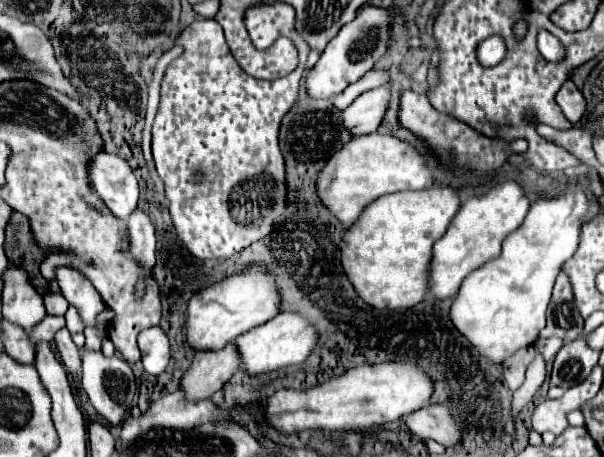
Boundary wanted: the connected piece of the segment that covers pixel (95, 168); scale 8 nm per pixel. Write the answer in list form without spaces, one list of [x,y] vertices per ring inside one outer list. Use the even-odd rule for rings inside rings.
[[[98,152],[88,162],[88,178],[106,208],[116,218],[128,220],[138,204],[138,180],[126,160],[108,152]]]

